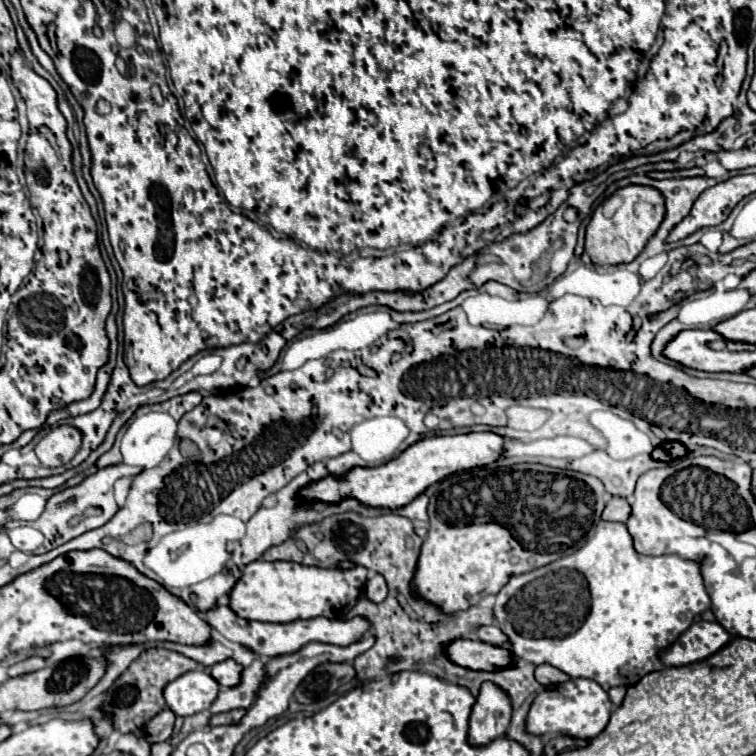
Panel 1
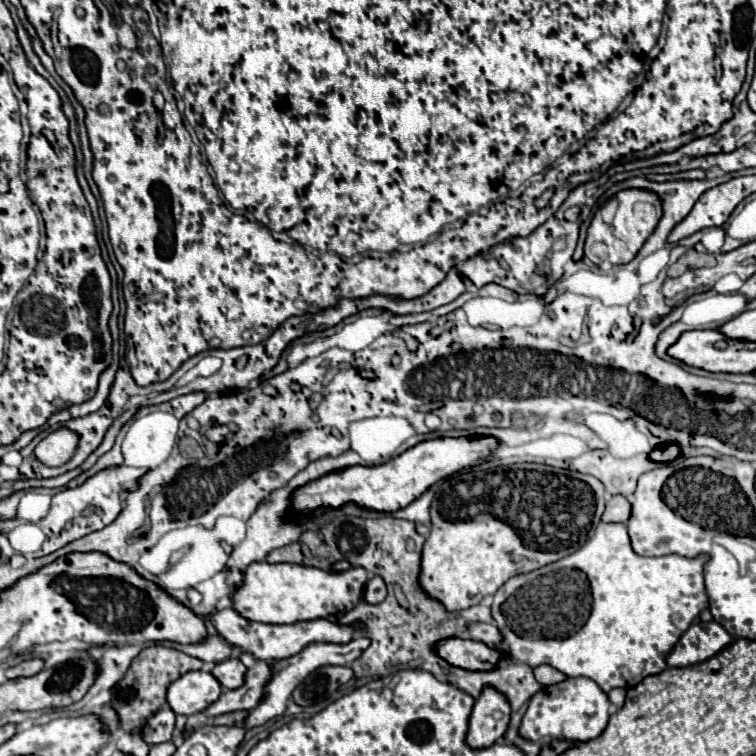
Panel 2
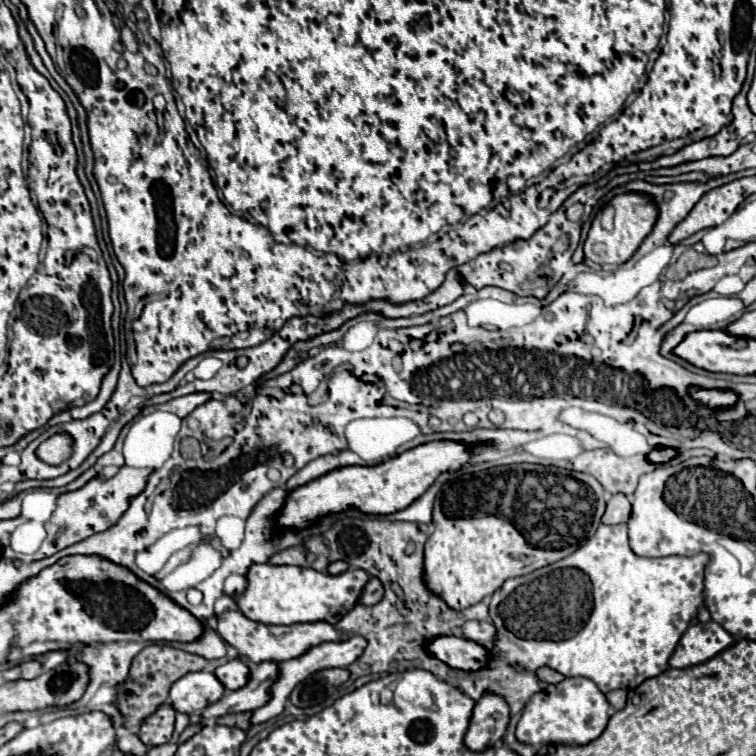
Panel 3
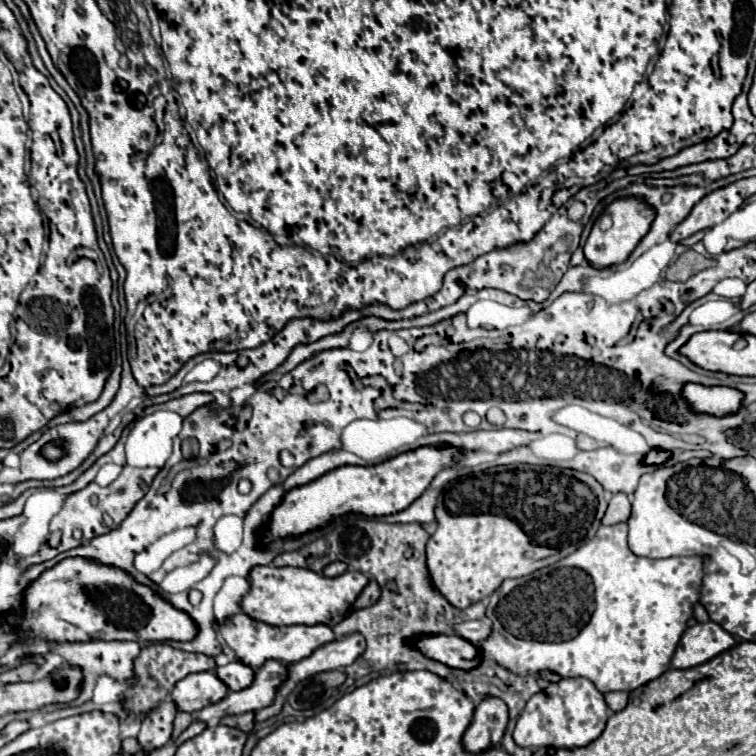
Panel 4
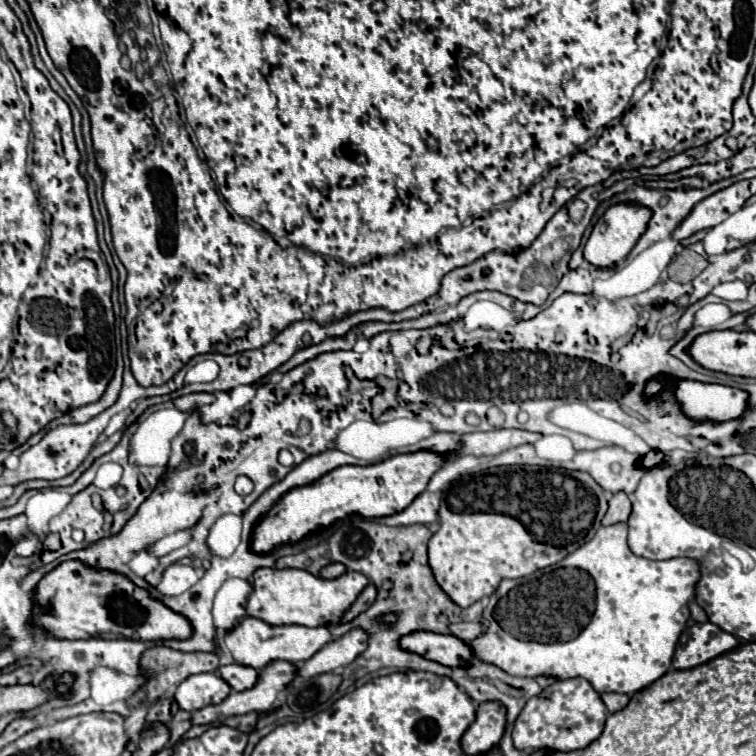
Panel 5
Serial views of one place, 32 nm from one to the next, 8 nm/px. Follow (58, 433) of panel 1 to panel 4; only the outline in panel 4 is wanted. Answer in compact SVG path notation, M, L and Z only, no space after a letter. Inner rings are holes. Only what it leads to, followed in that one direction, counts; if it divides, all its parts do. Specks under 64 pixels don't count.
M62 440L48 442L48 444L44 444L44 446L42 446L40 454L42 454L46 460L50 460L50 462L58 462L58 460L60 460L60 458L64 458L64 454L66 454L64 442L62 442Z

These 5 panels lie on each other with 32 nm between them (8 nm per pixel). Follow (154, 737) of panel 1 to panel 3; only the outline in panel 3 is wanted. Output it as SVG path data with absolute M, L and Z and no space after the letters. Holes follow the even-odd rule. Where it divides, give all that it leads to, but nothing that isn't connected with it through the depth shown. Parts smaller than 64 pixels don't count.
M170 704L160 706L152 716L148 716L140 728L140 740L152 748L170 742L172 732L174 732L174 708Z

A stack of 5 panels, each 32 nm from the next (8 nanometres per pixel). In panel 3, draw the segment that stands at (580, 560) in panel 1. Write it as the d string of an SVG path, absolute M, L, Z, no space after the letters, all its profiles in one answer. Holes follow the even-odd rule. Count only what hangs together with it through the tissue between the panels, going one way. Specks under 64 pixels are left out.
M600 524L596 534L592 536L592 540L588 540L582 548L578 548L574 554L544 566L536 572L530 572L526 576L518 576L518 578L510 578L506 580L492 596L490 602L490 618L496 624L496 632L498 632L498 640L494 642L494 646L490 648L492 656L496 660L504 660L510 664L520 664L532 672L536 672L540 666L550 666L554 670L558 670L564 676L584 676L596 682L596 686L606 694L610 690L616 688L624 688L624 690L632 690L636 686L640 686L646 678L658 676L660 672L664 672L668 668L668 658L672 656L680 636L686 632L686 628L690 626L690 620L696 618L698 608L704 606L704 566L708 562L708 554L696 554L692 558L684 558L684 556L664 556L664 558L642 558L636 556L630 546L628 546L628 532L626 532L626 524L614 524L614 526L606 526Z

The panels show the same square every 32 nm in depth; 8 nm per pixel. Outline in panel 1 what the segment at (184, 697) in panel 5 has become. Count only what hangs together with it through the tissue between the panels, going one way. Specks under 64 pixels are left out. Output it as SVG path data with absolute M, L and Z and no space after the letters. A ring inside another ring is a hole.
M192 670L172 680L164 688L164 700L176 716L186 718L196 712L208 710L216 700L218 690L220 686L210 674L206 674L204 670Z

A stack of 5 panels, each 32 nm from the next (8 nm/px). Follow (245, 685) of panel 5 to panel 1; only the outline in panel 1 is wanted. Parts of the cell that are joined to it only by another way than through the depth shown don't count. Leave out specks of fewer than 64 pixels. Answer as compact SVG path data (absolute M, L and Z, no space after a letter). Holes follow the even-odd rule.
M232 658L212 666L212 678L224 688L236 686L240 682L240 672L242 672L242 666L236 664Z

